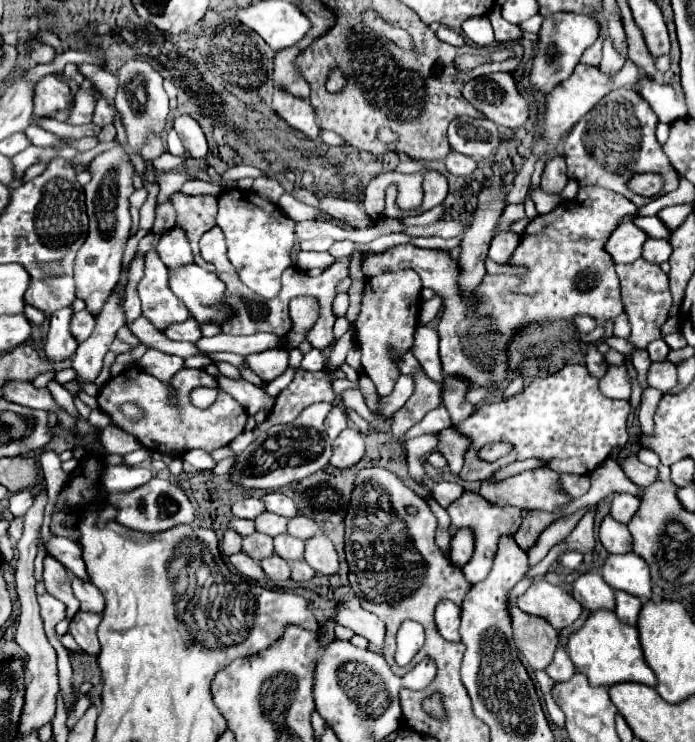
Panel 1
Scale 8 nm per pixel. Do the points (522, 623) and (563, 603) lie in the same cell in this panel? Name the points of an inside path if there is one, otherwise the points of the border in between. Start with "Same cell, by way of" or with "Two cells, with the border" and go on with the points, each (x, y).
Two cells, with the border (534, 579), (529, 589), (523, 595), (516, 597), (516, 603), (523, 612), (544, 618), (555, 630), (560, 631)

